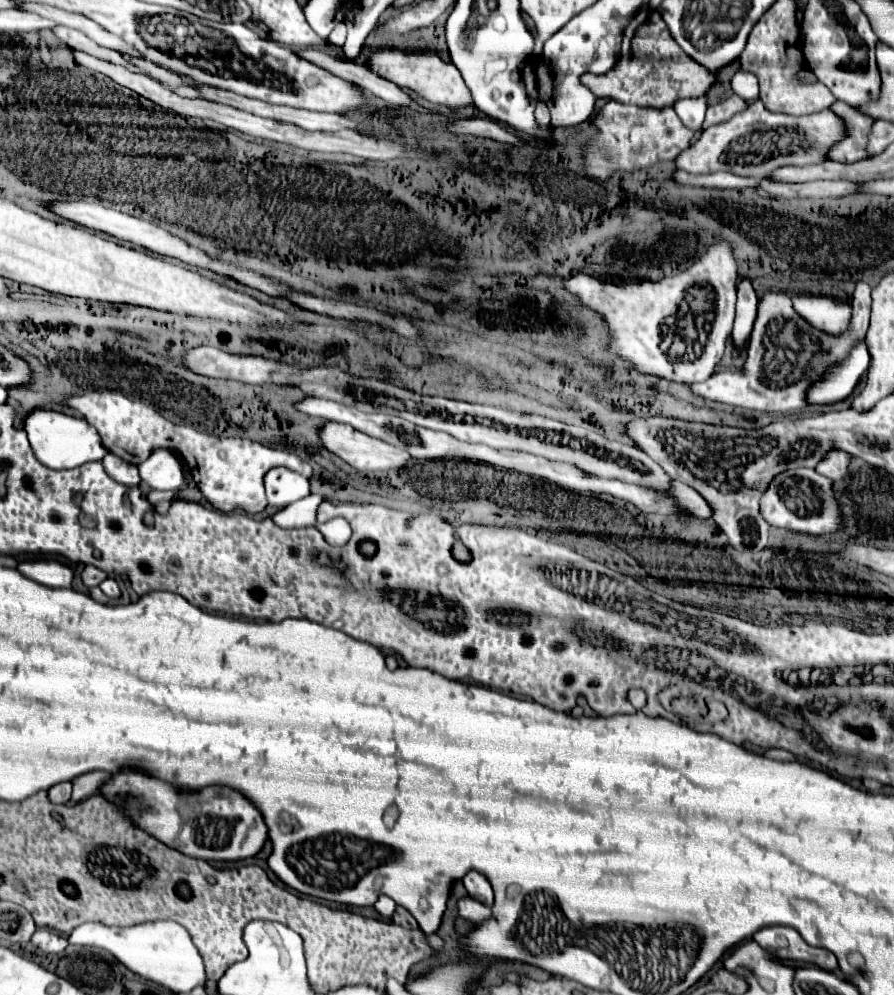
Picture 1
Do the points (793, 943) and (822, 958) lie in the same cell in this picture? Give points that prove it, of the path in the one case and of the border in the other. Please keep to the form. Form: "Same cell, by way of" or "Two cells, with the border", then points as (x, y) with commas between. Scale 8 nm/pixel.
Same cell, by way of (798, 955)

